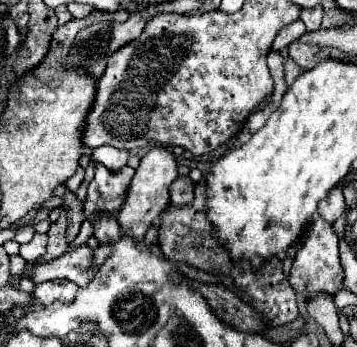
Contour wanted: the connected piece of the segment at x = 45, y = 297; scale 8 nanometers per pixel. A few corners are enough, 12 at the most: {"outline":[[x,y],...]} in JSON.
{"outline":[[47,281],[35,287],[45,307],[57,301],[69,281]]}

